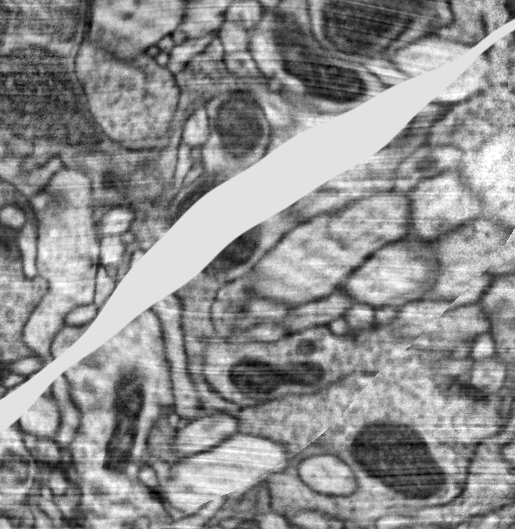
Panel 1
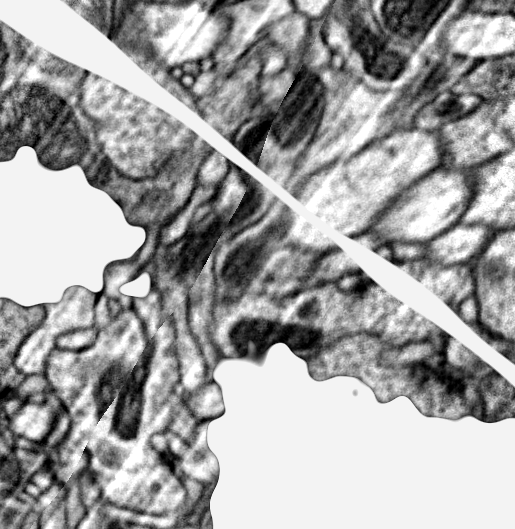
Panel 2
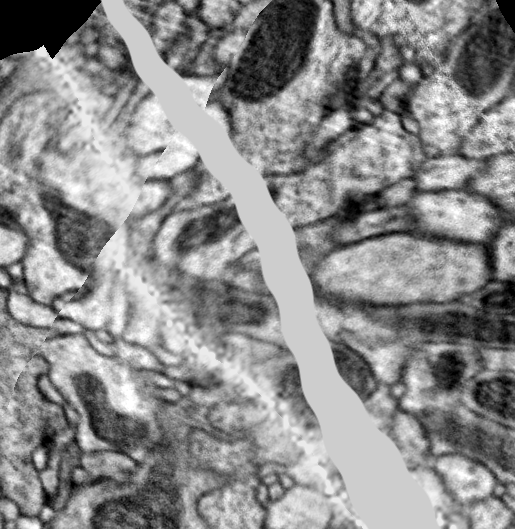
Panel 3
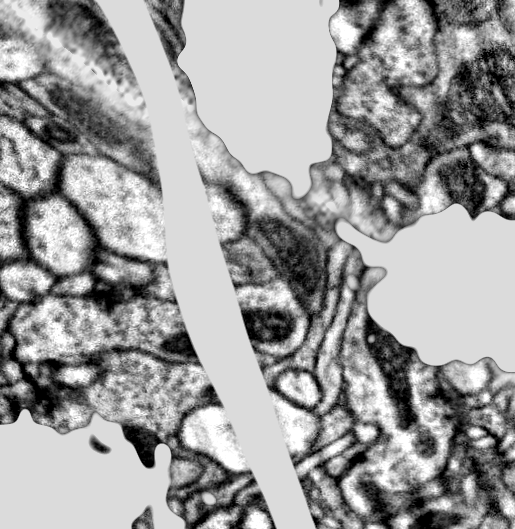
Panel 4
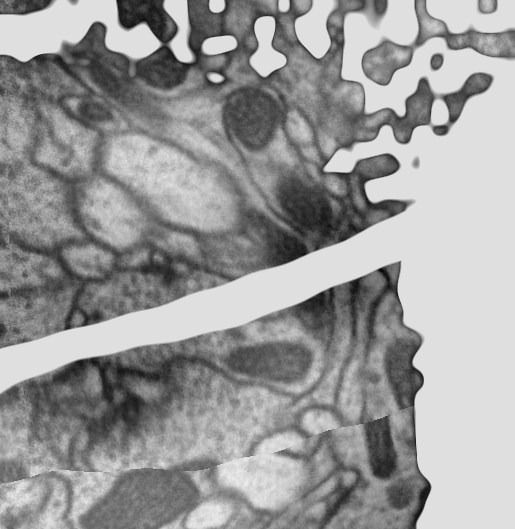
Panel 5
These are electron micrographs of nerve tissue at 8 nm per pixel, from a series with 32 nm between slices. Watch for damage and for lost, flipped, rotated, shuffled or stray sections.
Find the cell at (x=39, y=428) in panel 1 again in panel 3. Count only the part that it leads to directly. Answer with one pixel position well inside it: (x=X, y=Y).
(x=4, y=246)

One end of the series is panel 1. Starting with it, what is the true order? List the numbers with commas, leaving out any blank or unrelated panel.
1, 2, 5, 4, 3

